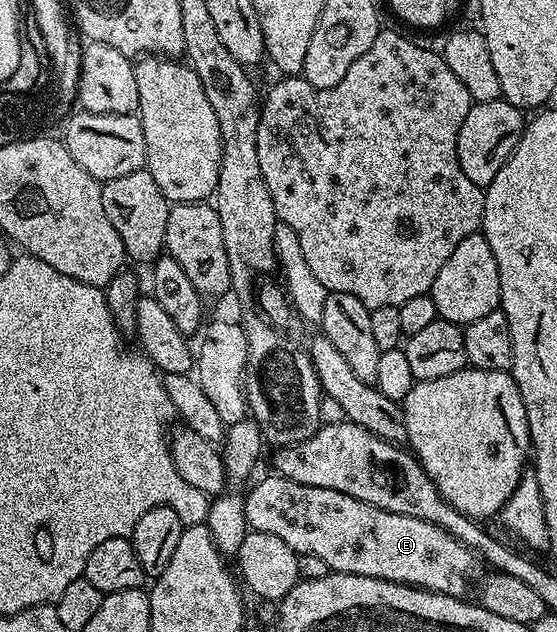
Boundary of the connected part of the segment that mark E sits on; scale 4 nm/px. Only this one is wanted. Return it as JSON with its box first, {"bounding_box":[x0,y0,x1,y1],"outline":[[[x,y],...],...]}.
{"bounding_box":[244,476,478,599],"outline":[[[281,476],[273,477],[262,479],[252,491],[247,491],[244,511],[251,529],[279,536],[284,543],[290,544],[290,548],[294,548],[296,554],[319,556],[328,565],[329,571],[337,574],[374,576],[407,586],[421,586],[423,590],[449,594],[451,598],[463,599],[467,595],[464,593],[468,590],[472,569],[478,563],[477,555],[442,527],[412,516],[383,511],[382,508],[363,503],[362,500],[331,488],[311,487]]]}

